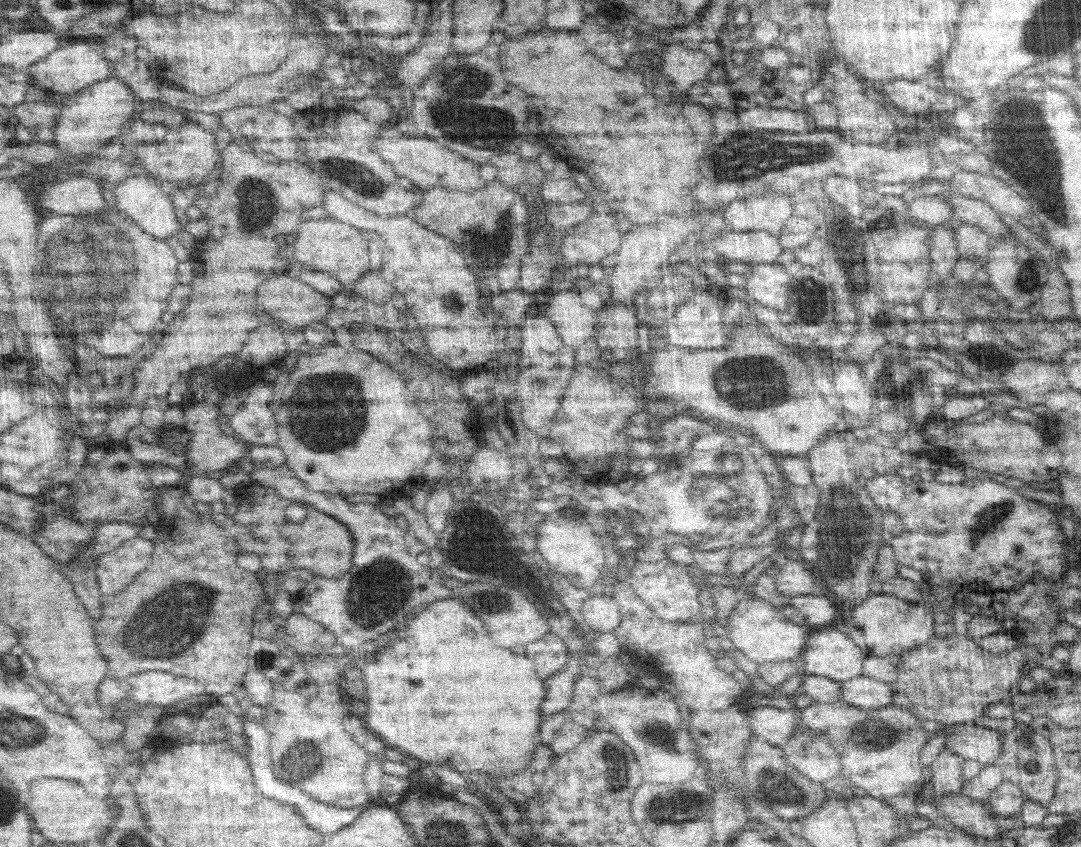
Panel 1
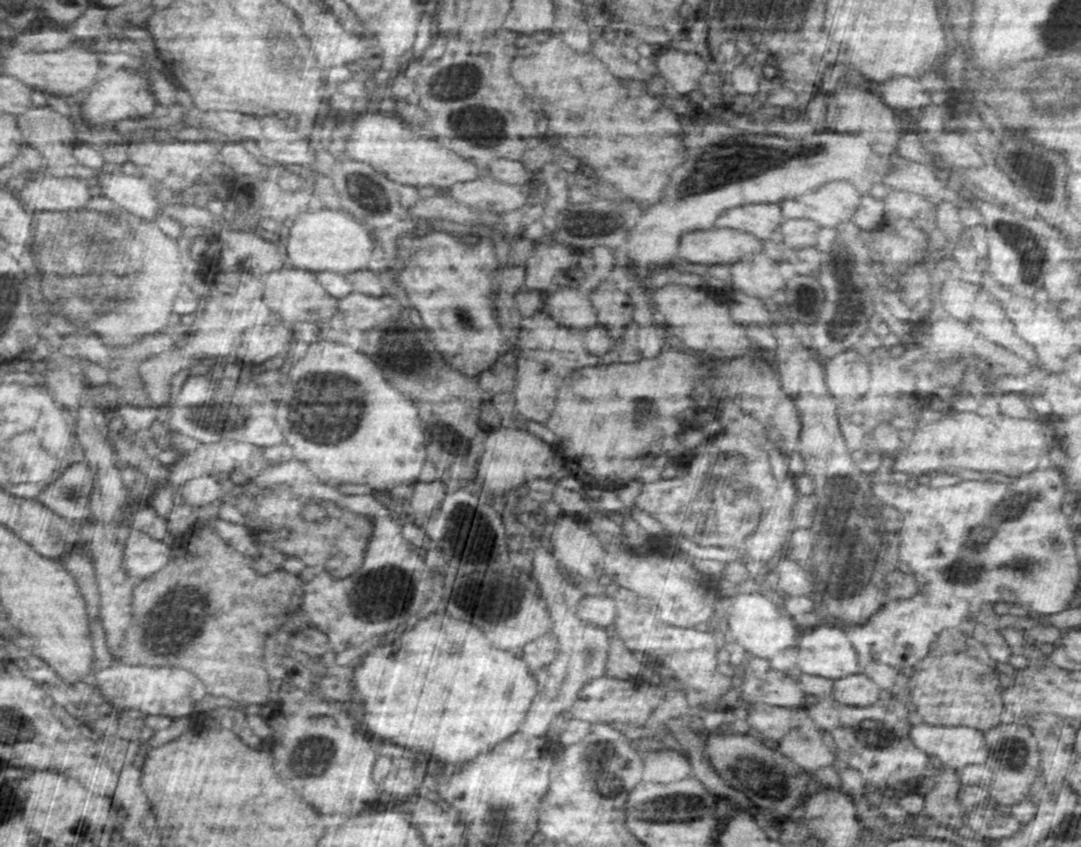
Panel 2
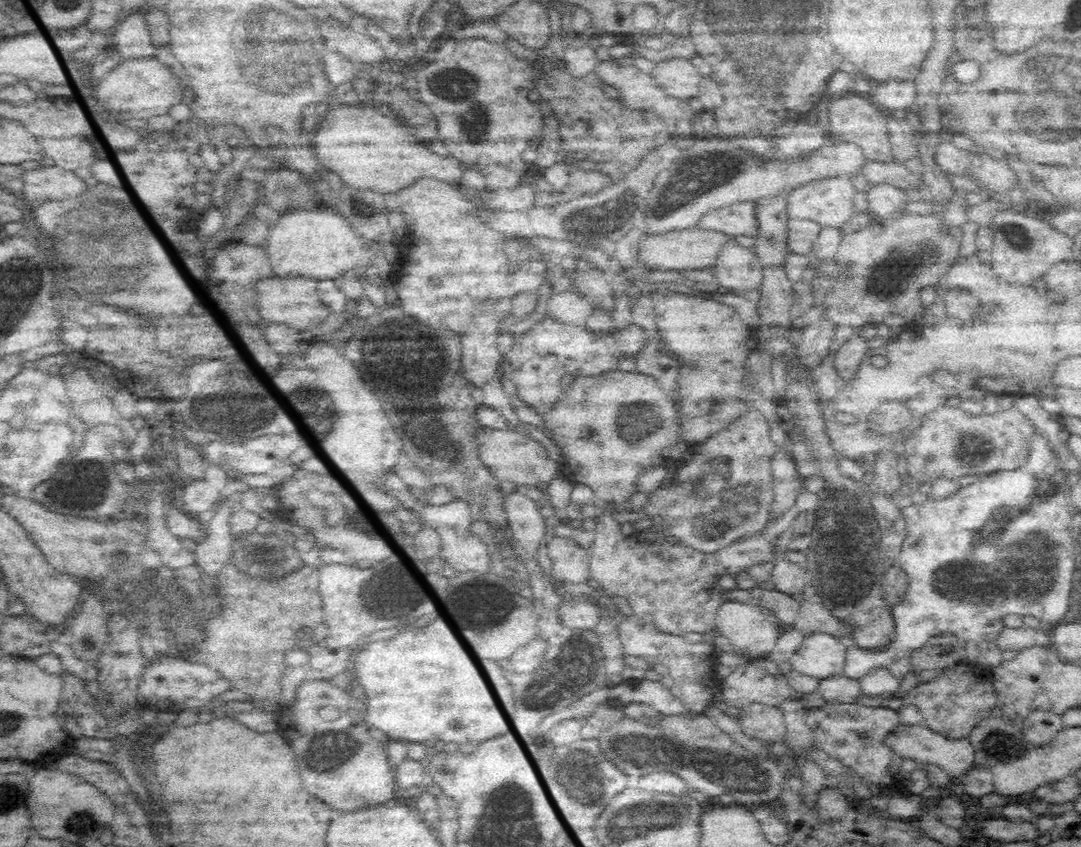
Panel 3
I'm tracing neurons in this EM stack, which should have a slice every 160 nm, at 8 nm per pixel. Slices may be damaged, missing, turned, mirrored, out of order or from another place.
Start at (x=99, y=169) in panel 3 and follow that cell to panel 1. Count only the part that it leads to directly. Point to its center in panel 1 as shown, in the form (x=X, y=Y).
(x=142, y=198)

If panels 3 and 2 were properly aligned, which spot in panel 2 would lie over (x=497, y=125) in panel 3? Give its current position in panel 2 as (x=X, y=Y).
(x=501, y=122)

